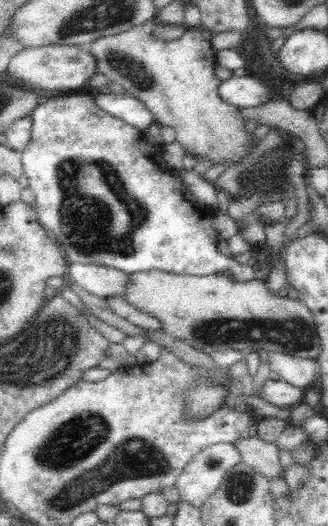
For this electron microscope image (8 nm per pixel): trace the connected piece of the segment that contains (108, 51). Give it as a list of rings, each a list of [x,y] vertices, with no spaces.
[[[153,18],[126,31],[90,41],[90,44],[85,47],[88,47],[88,52],[98,62],[96,71],[109,77],[110,81],[122,85],[126,93],[142,101],[142,104],[152,112],[158,124],[173,127],[176,133],[175,140],[184,146],[188,154],[193,154],[196,158],[206,159],[207,157],[214,164],[228,161],[228,159],[232,159],[232,163],[238,163],[242,157],[252,153],[252,150],[244,148],[250,134],[242,128],[244,120],[238,114],[240,109],[224,104],[216,92],[220,81],[216,79],[212,70],[217,63],[216,51],[212,47],[210,38],[204,38],[199,29],[188,28],[182,37],[163,41],[160,37],[153,35],[153,29],[157,25],[158,21]]]

